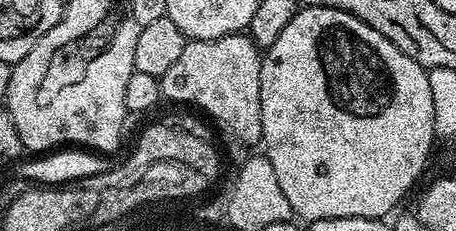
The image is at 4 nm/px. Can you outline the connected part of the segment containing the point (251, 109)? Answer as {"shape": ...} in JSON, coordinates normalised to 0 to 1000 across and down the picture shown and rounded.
{"shape":[[[533,139],[500,143],[491,160],[471,160],[469,169],[421,169],[399,203],[399,238],[390,238],[390,255],[373,290],[373,307],[364,307],[364,325],[351,338],[351,398],[362,424],[368,420],[377,437],[406,437],[412,455],[432,455],[447,489],[458,489],[496,571],[509,593],[520,593],[535,628],[572,623],[579,571],[575,567],[575,429],[570,424],[570,273],[575,260],[572,216],[564,212],[550,160]]]}

